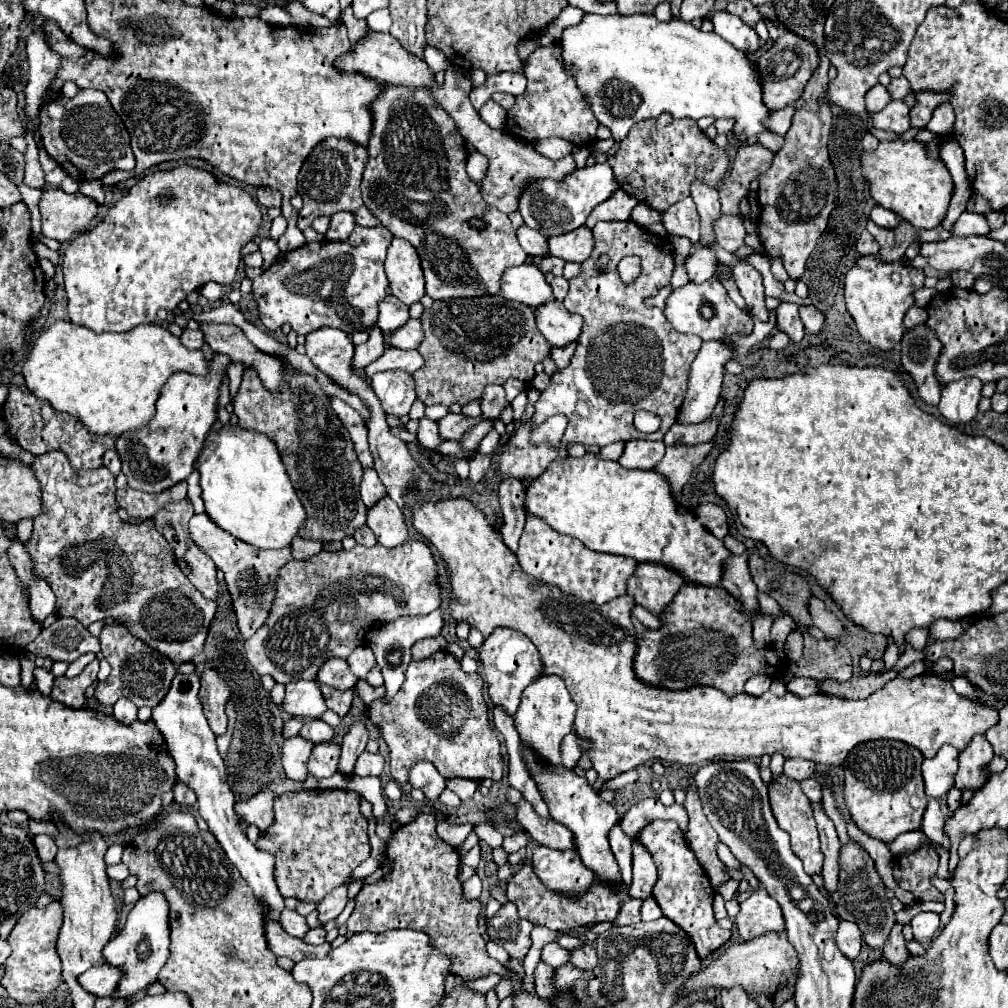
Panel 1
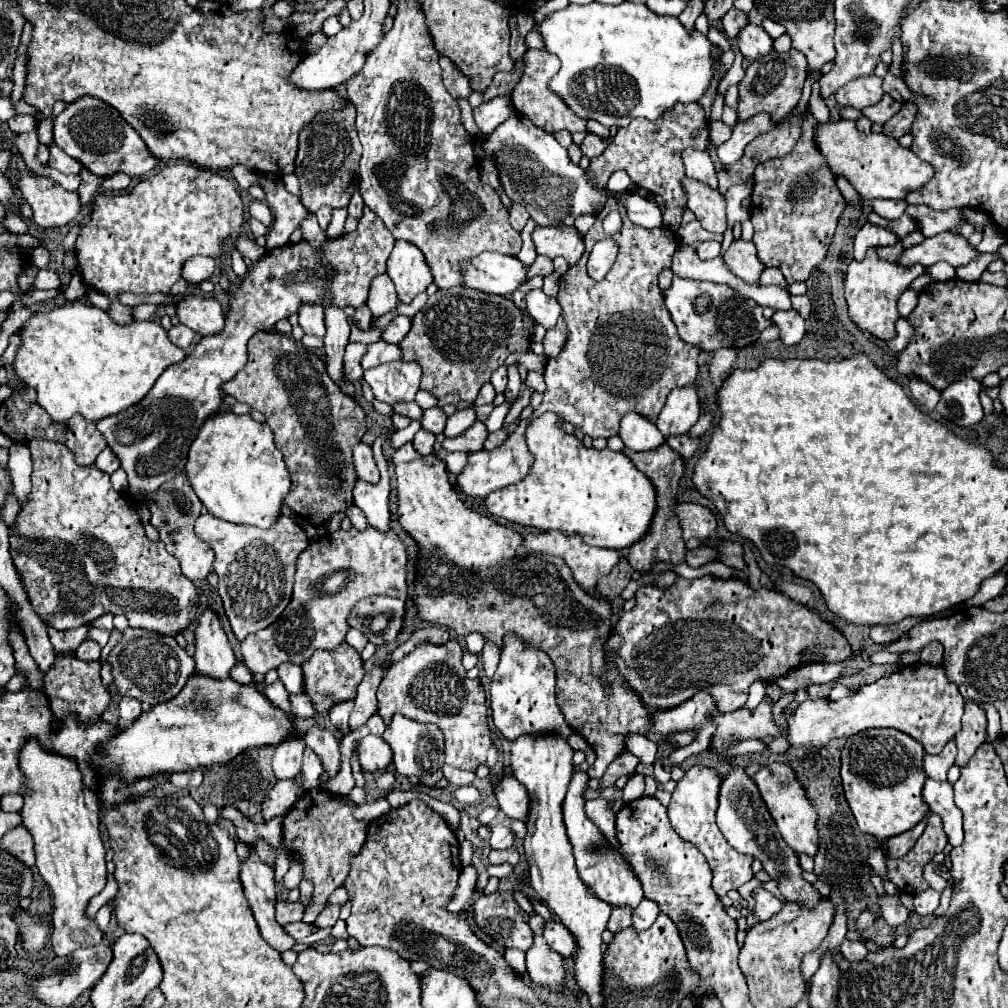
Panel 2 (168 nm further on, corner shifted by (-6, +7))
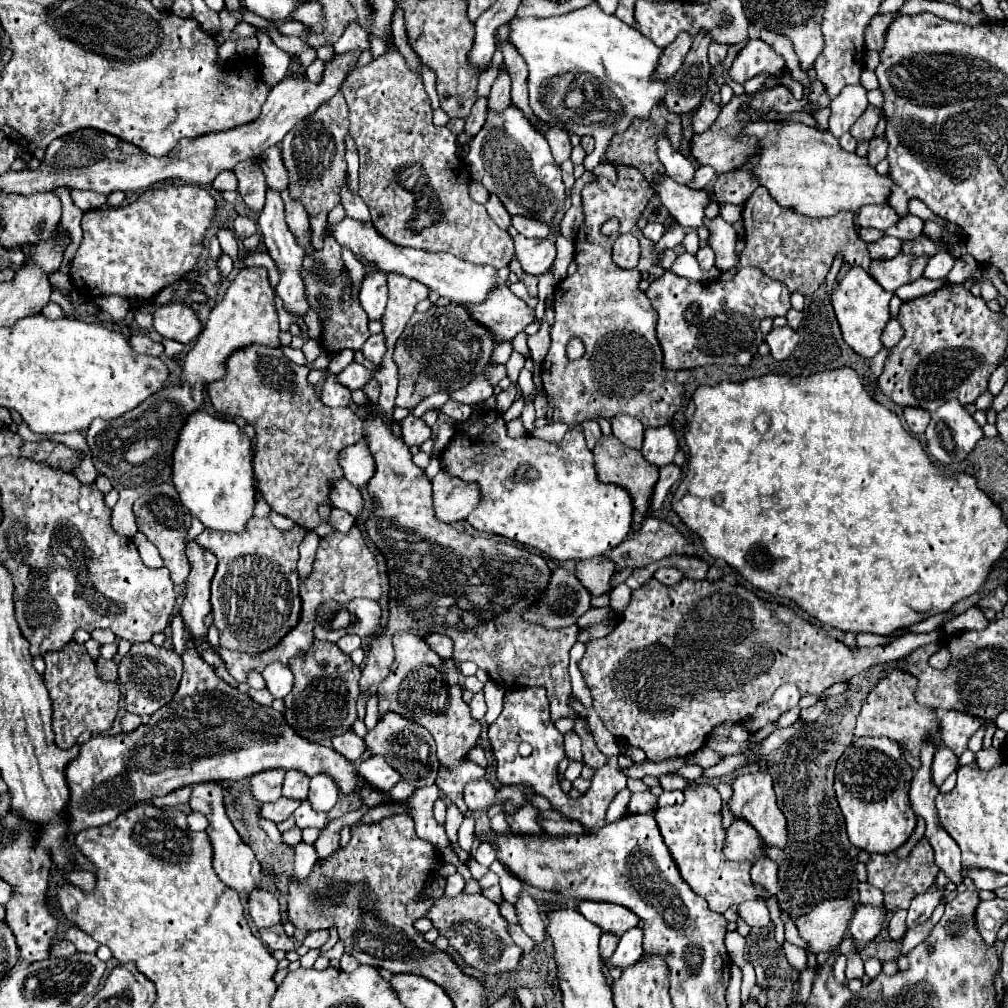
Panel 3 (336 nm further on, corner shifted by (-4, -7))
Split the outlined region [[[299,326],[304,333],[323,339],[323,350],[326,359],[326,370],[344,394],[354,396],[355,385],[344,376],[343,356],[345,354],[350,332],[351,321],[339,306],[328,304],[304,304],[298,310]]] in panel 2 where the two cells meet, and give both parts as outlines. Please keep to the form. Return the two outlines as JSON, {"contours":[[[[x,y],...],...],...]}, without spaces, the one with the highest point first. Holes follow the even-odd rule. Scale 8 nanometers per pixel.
{"contours":[[[[304,304],[298,310],[299,326],[304,333],[320,337],[326,336],[326,324],[323,310],[325,306],[317,304]]],[[[328,304],[323,310],[326,324],[326,336],[323,340],[323,350],[326,359],[326,370],[336,385],[339,385],[344,394],[354,396],[355,385],[344,376],[343,356],[345,354],[350,332],[351,321],[339,306]]]]}

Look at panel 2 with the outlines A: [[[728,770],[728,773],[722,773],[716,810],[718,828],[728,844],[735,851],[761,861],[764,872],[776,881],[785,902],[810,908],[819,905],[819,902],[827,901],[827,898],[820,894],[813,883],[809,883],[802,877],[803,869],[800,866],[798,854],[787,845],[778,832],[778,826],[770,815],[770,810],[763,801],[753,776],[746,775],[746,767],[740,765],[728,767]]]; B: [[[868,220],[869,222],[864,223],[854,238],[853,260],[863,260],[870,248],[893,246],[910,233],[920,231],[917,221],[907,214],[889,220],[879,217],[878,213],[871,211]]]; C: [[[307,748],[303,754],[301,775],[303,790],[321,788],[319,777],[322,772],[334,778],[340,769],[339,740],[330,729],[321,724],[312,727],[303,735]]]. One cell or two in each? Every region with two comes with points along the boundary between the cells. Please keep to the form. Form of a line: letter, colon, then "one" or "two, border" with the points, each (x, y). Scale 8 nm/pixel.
A: one
B: two, border (869, 222), (886, 228), (899, 240)
C: two, border (307, 748), (321, 761), (324, 771)

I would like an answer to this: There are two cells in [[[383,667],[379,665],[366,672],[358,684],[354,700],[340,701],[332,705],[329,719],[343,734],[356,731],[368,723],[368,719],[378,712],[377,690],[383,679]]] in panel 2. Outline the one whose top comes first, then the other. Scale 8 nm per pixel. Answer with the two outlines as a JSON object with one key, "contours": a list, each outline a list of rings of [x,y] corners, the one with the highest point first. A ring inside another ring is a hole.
{"contours":[[[[379,665],[371,672],[366,672],[358,684],[354,698],[354,707],[349,718],[350,731],[356,731],[368,723],[368,719],[378,712],[377,690],[383,679],[383,667]]],[[[354,700],[340,701],[339,703],[332,705],[329,711],[329,719],[343,734],[348,734],[349,729],[349,718],[352,714],[352,710],[355,703]]]]}

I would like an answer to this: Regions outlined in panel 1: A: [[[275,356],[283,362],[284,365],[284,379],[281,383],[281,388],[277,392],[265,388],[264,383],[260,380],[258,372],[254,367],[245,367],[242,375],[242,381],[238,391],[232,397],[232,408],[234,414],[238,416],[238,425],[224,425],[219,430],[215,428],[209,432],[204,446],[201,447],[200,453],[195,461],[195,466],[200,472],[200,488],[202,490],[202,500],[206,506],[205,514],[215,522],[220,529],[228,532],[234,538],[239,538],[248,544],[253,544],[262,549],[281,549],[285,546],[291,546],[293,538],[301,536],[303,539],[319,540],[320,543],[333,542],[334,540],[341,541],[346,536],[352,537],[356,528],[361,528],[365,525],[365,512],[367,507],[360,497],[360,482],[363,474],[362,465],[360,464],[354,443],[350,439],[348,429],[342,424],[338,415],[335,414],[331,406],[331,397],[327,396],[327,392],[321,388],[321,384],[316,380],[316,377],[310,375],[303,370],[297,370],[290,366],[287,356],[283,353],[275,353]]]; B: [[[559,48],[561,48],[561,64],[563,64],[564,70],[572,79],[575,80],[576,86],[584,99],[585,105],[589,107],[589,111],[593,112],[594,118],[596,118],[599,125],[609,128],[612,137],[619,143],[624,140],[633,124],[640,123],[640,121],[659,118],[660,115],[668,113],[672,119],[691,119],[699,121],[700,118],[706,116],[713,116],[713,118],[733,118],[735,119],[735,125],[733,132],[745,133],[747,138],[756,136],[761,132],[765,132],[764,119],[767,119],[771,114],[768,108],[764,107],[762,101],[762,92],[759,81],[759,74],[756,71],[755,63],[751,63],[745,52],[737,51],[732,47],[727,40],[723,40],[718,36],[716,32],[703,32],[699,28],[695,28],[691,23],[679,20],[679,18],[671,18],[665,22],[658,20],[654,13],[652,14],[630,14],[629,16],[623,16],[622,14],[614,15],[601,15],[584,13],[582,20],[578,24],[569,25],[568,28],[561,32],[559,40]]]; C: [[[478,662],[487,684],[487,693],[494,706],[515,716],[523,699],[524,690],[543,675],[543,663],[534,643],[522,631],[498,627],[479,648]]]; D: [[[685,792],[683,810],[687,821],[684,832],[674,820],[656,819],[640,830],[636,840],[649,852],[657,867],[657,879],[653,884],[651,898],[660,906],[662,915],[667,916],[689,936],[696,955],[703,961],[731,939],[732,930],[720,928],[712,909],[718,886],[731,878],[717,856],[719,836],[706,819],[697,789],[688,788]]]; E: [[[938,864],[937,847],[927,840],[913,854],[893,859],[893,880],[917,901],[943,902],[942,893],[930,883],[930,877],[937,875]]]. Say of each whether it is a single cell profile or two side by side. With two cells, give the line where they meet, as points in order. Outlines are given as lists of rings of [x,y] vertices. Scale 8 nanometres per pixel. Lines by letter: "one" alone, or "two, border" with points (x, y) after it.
A: two, border (237, 426), (265, 433), (275, 443), (304, 510), (299, 535)
B: one
C: one
D: two, border (684, 832), (683, 838), (685, 842), (694, 854), (708, 882), (715, 890)
E: one

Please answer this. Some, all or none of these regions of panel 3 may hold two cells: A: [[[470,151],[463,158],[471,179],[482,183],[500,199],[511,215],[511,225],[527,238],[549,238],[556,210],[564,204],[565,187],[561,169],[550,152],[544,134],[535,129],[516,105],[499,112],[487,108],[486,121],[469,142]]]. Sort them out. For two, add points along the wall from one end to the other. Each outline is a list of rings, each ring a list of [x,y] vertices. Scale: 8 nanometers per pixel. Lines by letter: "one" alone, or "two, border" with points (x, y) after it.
A: two, border (511, 215), (524, 214), (539, 218), (551, 227)

